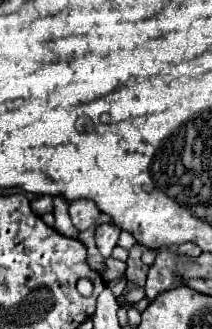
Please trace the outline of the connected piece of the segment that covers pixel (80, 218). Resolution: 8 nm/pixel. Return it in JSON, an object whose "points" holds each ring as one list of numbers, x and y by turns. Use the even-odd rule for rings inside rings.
{"points":[[80,198,80,200,72,200,70,202,70,218,72,218,72,224,78,230,94,228,96,226,96,220,100,216,102,216,102,212,98,210,96,202,92,202,92,200]]}

